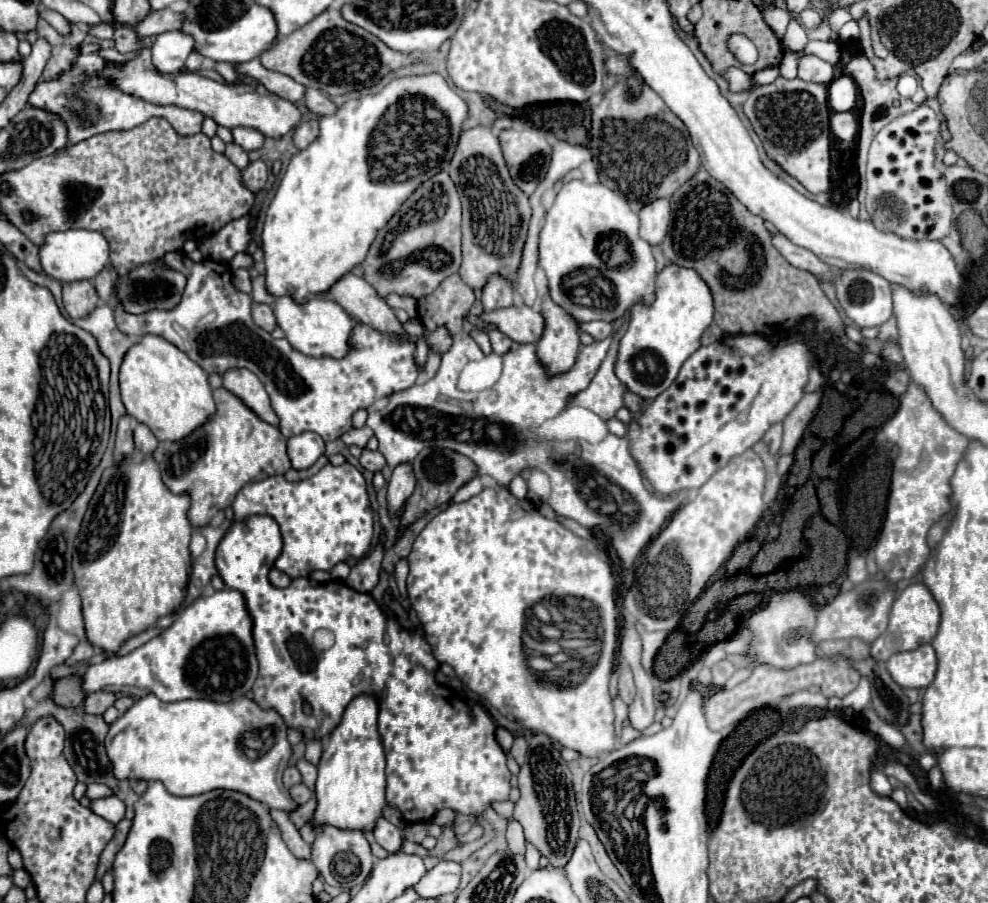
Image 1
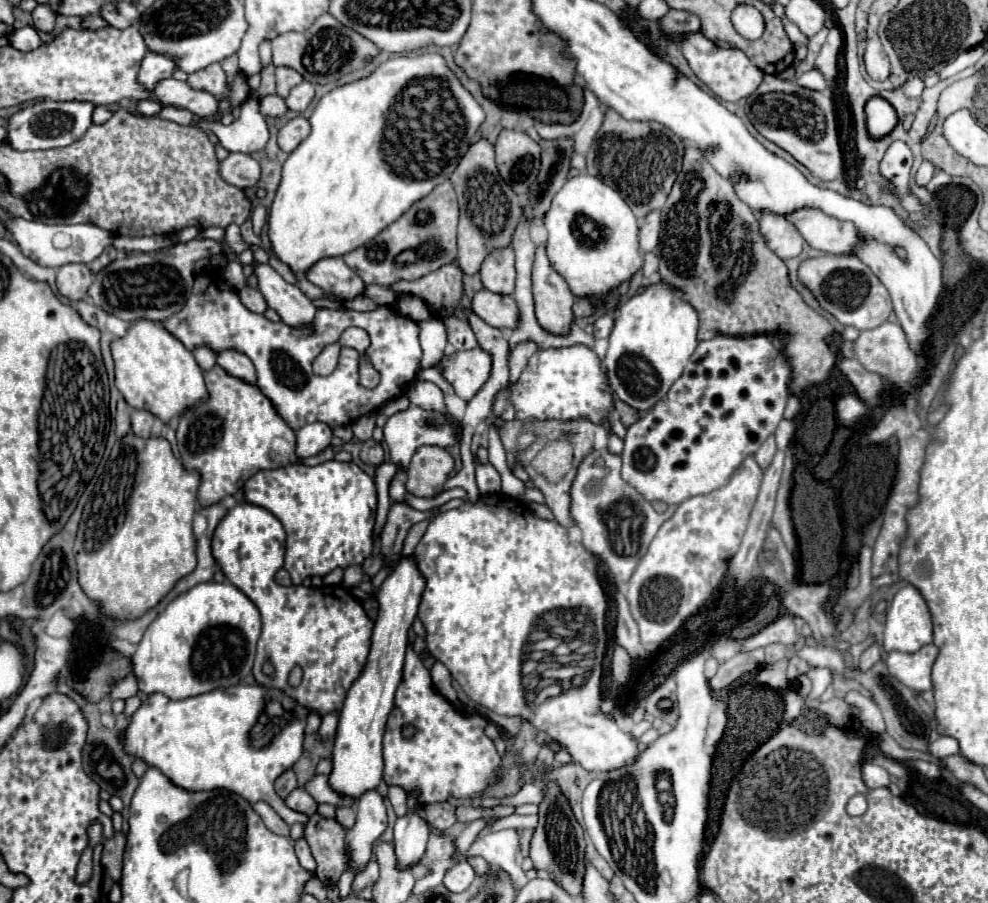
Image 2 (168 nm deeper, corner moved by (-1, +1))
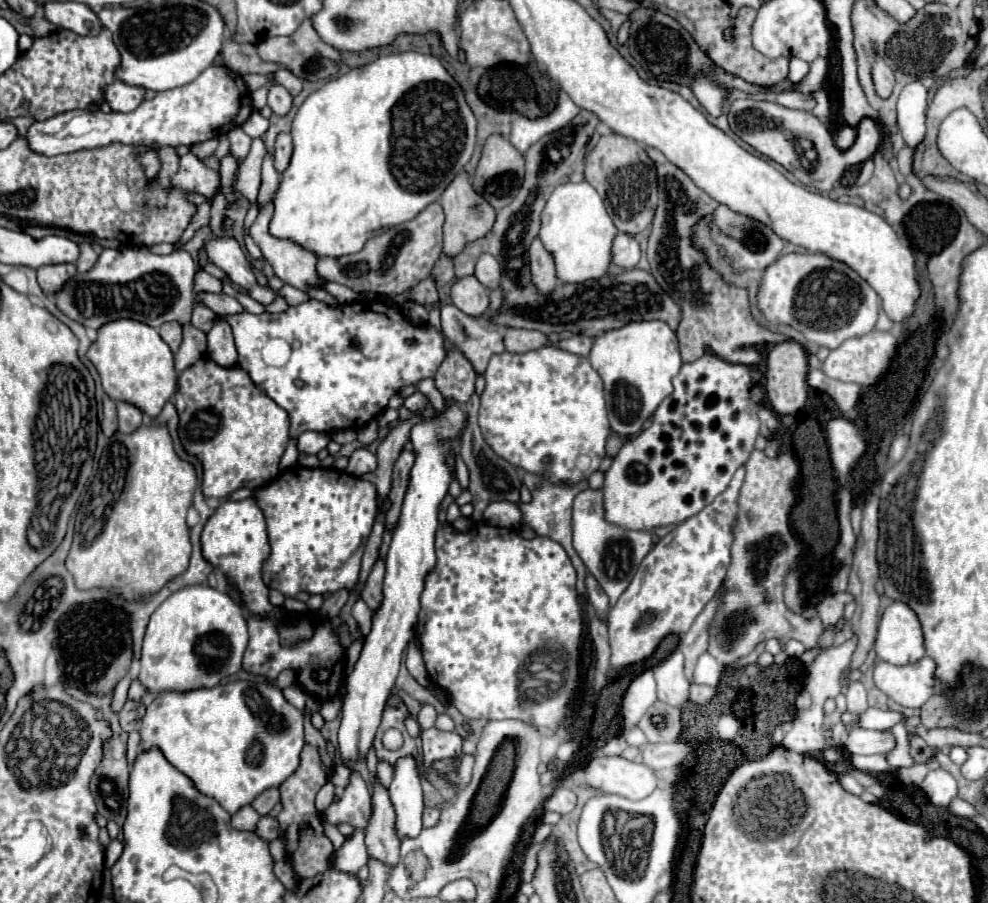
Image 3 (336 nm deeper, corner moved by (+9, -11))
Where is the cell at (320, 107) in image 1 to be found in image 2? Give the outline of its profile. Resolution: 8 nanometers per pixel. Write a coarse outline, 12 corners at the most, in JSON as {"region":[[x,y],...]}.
{"region":[[303,81],[285,101],[291,111],[303,113],[315,97],[315,87]]}

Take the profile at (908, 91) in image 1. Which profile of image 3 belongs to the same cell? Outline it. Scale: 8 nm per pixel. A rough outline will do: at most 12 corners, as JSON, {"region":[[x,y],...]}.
{"region":[[913,81],[897,101],[897,123],[915,149],[925,137],[927,89]]}

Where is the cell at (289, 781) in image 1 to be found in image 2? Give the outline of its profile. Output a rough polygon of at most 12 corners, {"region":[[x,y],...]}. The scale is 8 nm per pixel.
{"region":[[287,769],[277,781],[275,791],[285,799],[297,787],[293,769]]}

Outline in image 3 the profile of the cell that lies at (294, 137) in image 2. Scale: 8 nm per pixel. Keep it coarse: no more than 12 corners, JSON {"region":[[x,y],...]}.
{"region":[[281,133],[275,143],[275,169],[289,167],[293,153],[291,135]]}

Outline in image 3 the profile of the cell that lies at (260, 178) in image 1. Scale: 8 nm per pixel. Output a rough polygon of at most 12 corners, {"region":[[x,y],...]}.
{"region":[[193,153],[179,159],[171,187],[211,197],[219,173]]}

